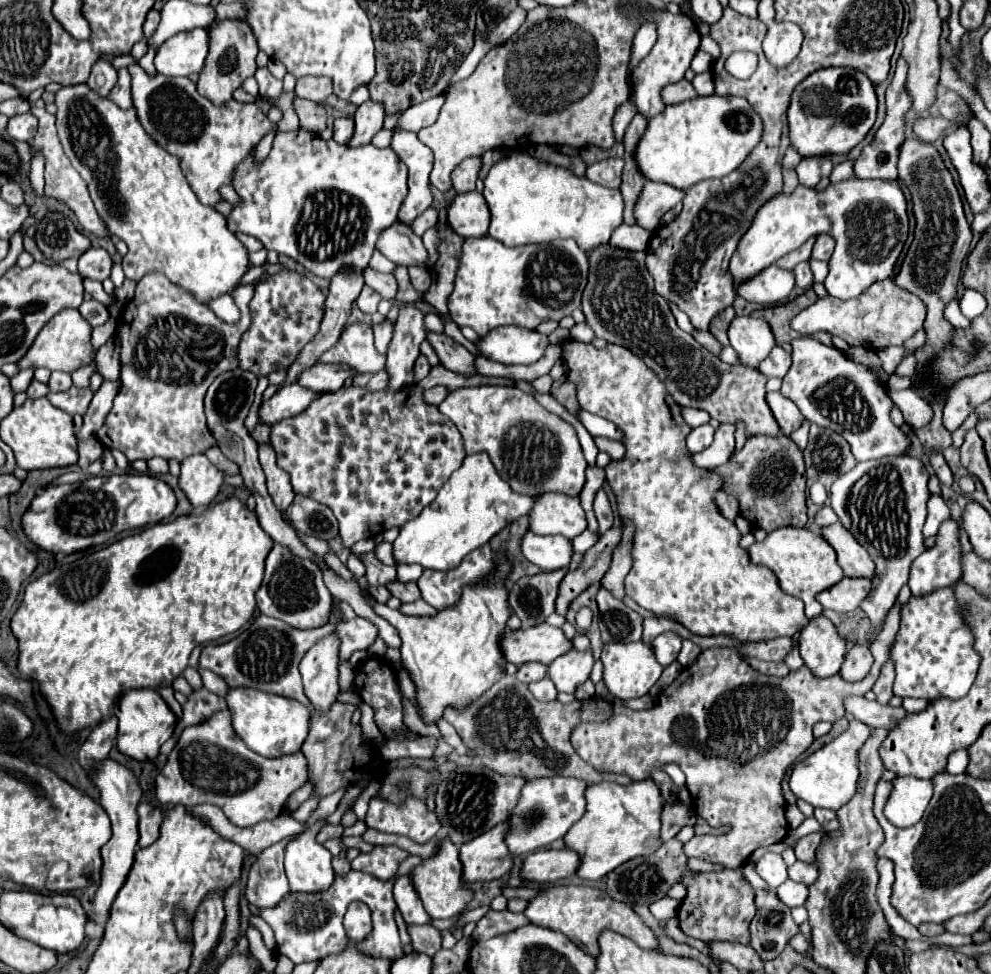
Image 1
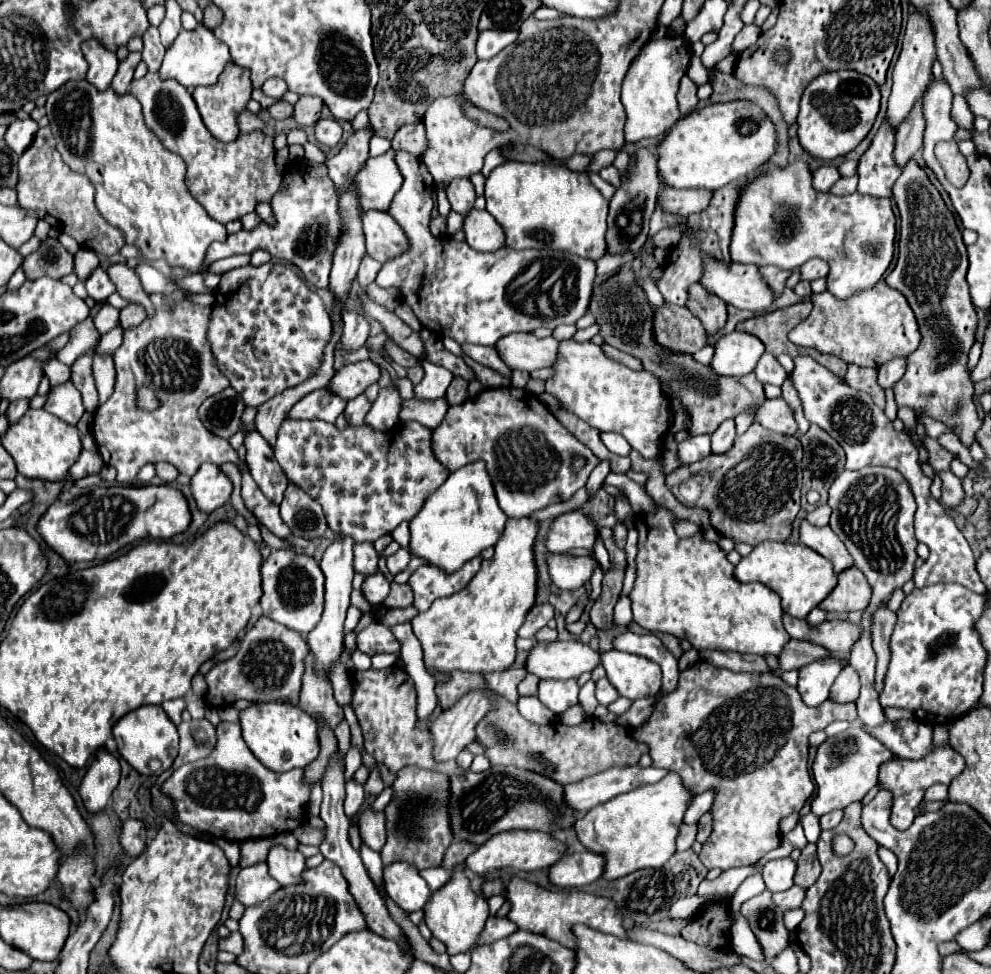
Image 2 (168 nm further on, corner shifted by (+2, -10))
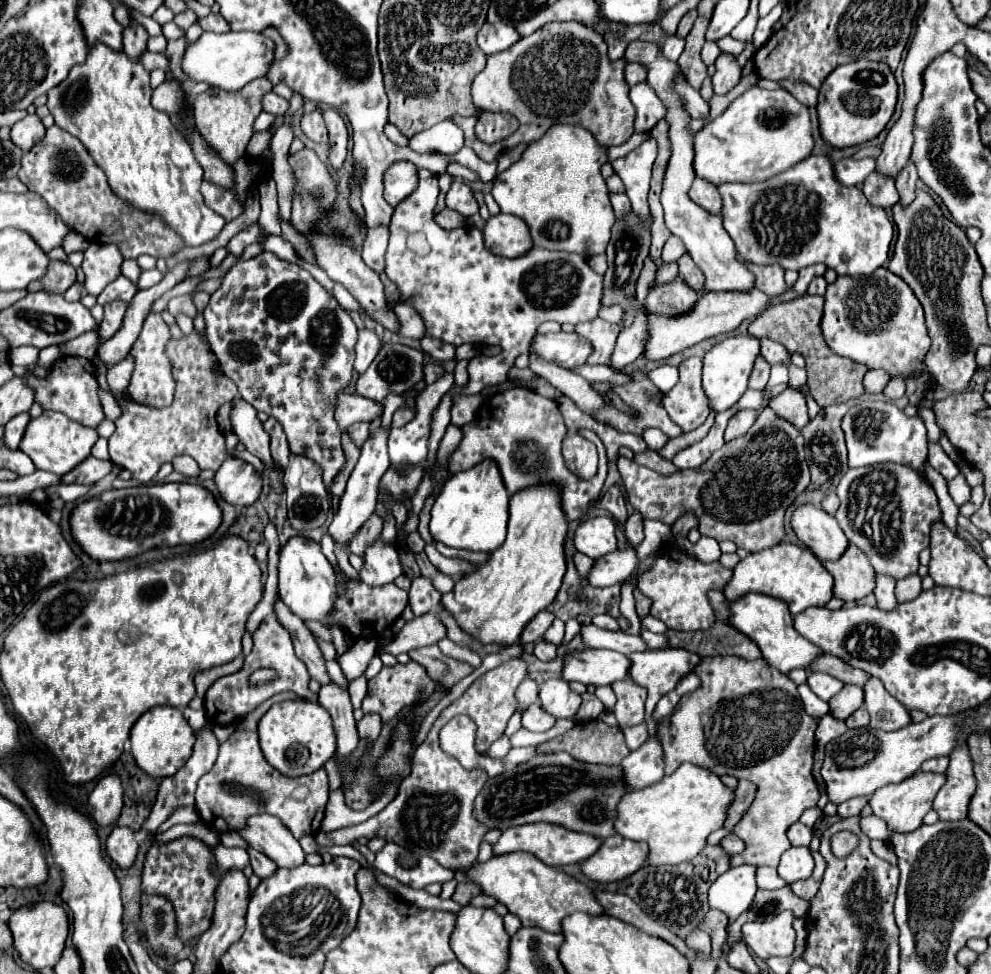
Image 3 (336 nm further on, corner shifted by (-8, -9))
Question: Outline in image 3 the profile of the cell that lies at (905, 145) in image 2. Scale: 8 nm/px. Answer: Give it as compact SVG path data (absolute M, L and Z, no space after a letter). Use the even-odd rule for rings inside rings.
M909 159L909 163L899 171L899 175L895 179L895 187L899 191L901 203L911 203L915 199L915 183L917 183L917 167Z

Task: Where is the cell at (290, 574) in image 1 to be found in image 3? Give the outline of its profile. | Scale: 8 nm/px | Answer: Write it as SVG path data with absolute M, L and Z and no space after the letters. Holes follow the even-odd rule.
M293 537L279 551L279 599L303 621L325 619L337 601L335 569L321 553L321 545L307 537Z

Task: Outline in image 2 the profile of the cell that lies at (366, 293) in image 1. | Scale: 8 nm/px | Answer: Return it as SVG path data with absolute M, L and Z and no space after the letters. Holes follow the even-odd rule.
M345 312L343 314L343 334L341 346L345 352L359 350L369 336L369 322L359 312Z

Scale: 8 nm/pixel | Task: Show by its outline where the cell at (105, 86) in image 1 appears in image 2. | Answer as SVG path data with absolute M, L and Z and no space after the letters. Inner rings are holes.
M89 38L87 42L83 42L81 48L85 54L85 60L89 62L87 80L99 90L109 88L119 64L117 54L109 48L103 48L103 44L99 44L99 38Z

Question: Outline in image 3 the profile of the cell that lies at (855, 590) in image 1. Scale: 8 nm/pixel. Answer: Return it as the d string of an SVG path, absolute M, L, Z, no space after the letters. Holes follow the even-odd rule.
M853 543L837 563L823 561L823 565L827 567L829 573L833 573L835 577L833 593L843 603L861 601L863 597L875 591L875 571L869 559L865 559L865 553L857 551Z

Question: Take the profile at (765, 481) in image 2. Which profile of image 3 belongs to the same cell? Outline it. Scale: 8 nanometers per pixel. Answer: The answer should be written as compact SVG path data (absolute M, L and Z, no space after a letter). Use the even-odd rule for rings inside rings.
M765 407L753 427L741 437L735 439L733 443L725 443L719 451L715 451L707 463L703 463L697 469L687 469L687 471L677 471L669 477L659 475L643 465L637 465L633 459L619 457L617 461L623 485L627 489L629 503L645 517L645 519L657 519L667 525L673 525L675 519L687 511L695 511L699 517L699 531L701 535L709 535L717 541L729 539L737 547L743 547L745 551L763 551L767 547L773 547L783 541L785 537L785 527L783 527L783 517L785 511L793 505L797 495L801 495L807 485L809 485L809 467L805 461L805 451L803 451L803 439L801 433L787 423L785 419L777 417L769 407Z

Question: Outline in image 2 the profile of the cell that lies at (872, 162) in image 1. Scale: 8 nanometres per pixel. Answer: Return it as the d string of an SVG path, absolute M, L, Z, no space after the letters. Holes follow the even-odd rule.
M883 122L879 132L875 134L871 146L859 160L859 192L875 198L891 198L891 188L899 178L901 170L893 160L895 148L895 132L891 132L889 124Z

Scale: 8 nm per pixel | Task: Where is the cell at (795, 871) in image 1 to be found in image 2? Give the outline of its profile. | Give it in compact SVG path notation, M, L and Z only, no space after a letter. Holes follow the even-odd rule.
M793 886L793 888L791 888L791 890L787 890L787 892L773 894L775 904L777 904L783 912L793 910L793 908L799 908L799 906L801 906L801 902L803 902L803 898L805 898L805 890L803 890L803 888L799 888L799 886Z

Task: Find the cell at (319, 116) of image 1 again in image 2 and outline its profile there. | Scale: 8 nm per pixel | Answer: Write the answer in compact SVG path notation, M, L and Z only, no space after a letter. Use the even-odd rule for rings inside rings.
M279 100L279 102L271 104L267 110L269 110L271 118L275 118L275 120L285 120L285 118L289 118L293 114L293 106L289 102L285 102L285 100Z

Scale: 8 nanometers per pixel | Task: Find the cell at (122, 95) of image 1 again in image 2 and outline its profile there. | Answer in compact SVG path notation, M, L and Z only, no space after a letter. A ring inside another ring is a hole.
M129 52L127 58L119 62L119 70L117 70L117 74L113 78L113 84L111 84L119 94L127 92L127 88L133 80L133 72L135 72L139 62L141 62L141 52Z

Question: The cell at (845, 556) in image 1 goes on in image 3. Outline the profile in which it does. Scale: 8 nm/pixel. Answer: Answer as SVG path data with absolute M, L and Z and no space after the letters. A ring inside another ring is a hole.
M803 505L793 517L791 525L795 535L819 557L827 561L837 561L849 547L845 533L841 531L837 519L819 507Z

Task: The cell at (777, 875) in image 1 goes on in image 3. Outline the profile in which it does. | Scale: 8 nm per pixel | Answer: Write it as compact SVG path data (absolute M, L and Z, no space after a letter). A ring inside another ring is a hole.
M791 847L781 855L781 863L777 867L779 877L791 885L799 879L807 879L813 871L813 857L807 847Z

